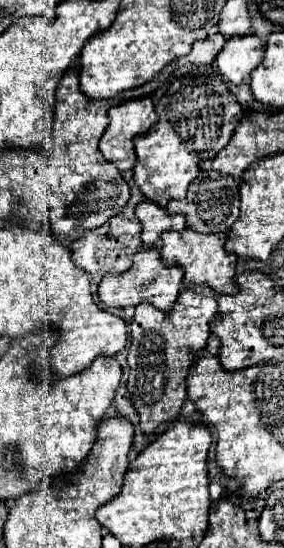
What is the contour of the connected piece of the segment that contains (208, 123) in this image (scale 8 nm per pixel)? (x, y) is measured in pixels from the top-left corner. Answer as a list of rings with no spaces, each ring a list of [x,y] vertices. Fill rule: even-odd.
[[[187,65],[187,67],[177,67],[171,73],[167,93],[157,101],[155,111],[159,115],[157,125],[149,133],[139,135],[135,139],[137,163],[133,169],[133,177],[147,199],[157,203],[159,207],[167,207],[171,199],[185,199],[189,183],[199,173],[199,163],[203,159],[215,157],[215,153],[219,153],[229,143],[237,123],[243,117],[243,107],[239,105],[237,97],[229,91],[225,81],[217,75],[213,65]]]

